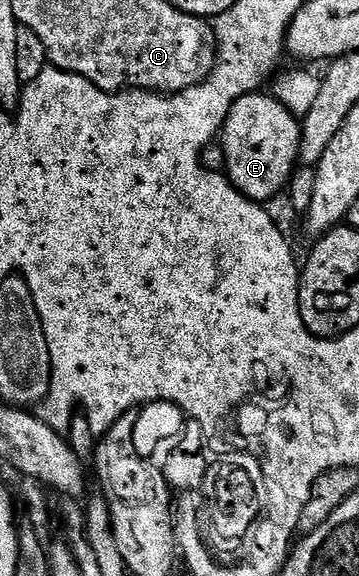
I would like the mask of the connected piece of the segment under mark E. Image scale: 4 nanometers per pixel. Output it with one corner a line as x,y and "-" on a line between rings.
260,91
239,98
239,102
231,106
231,114
227,114
225,126
219,133
219,142
225,147
227,154
224,175
228,176
233,187
238,188
245,197
258,202
269,202
265,200
286,191
301,155
301,120
294,116
291,110
287,110
287,106
283,106
283,102
279,102
276,95
265,95
264,91

